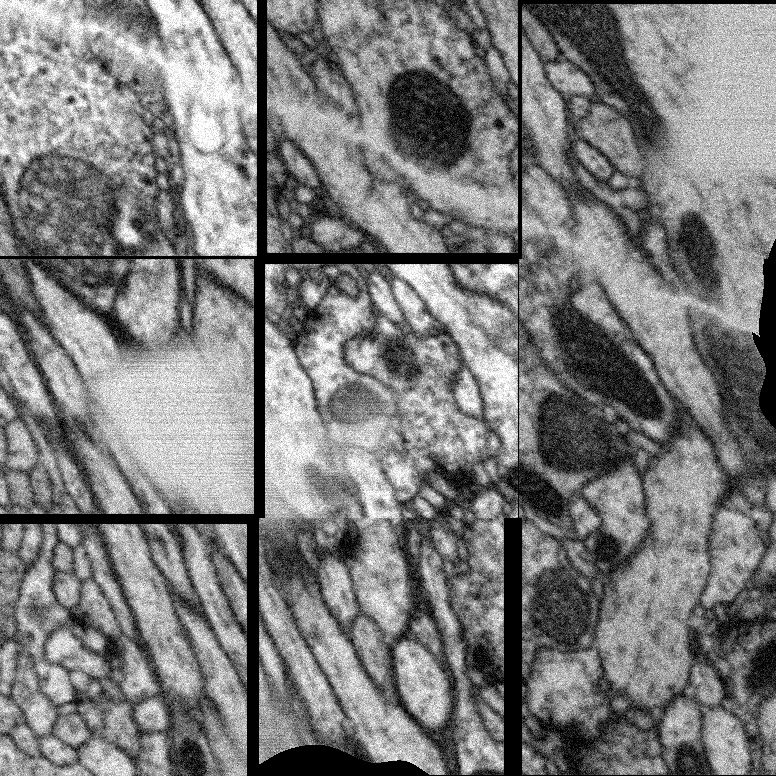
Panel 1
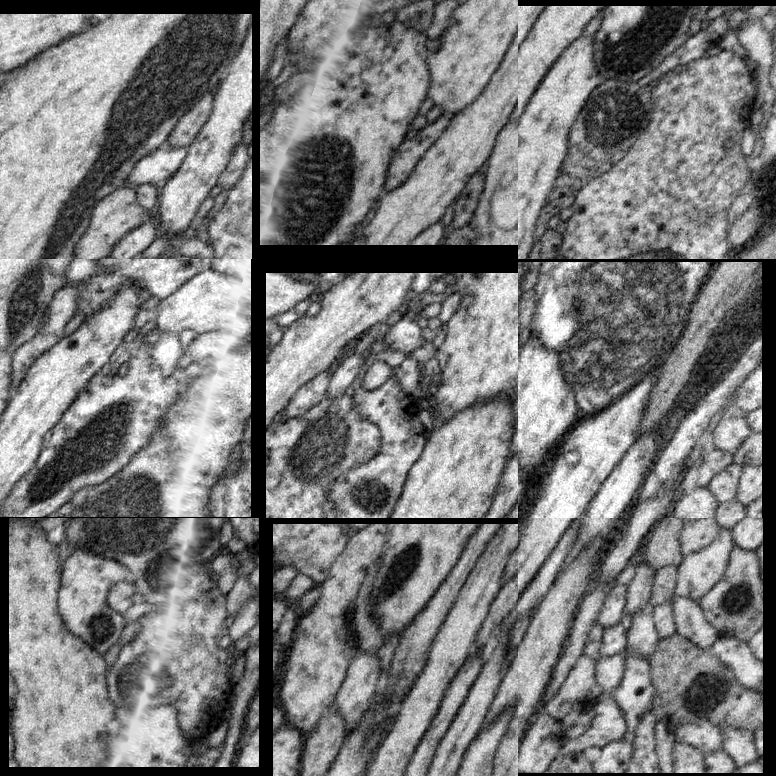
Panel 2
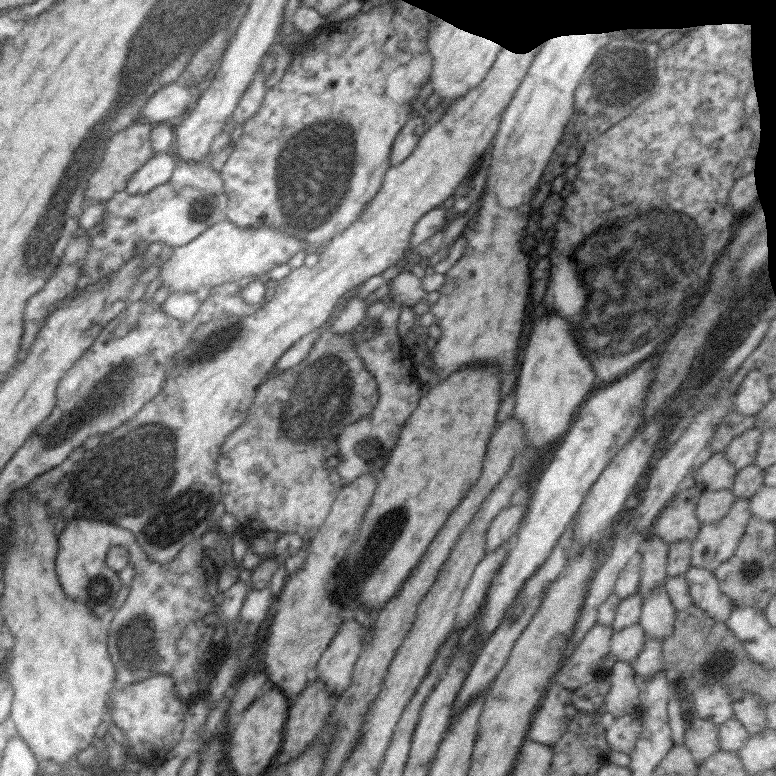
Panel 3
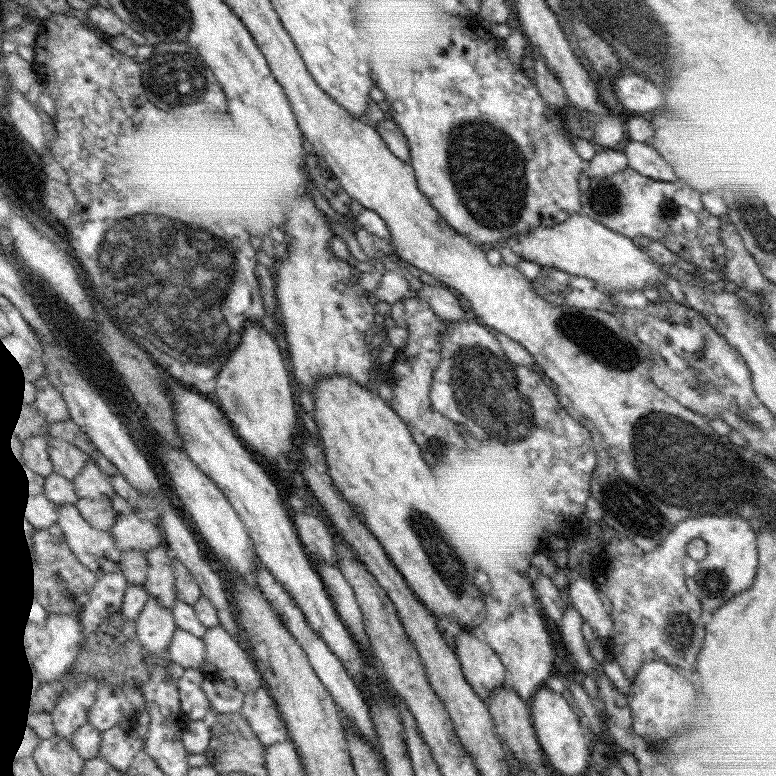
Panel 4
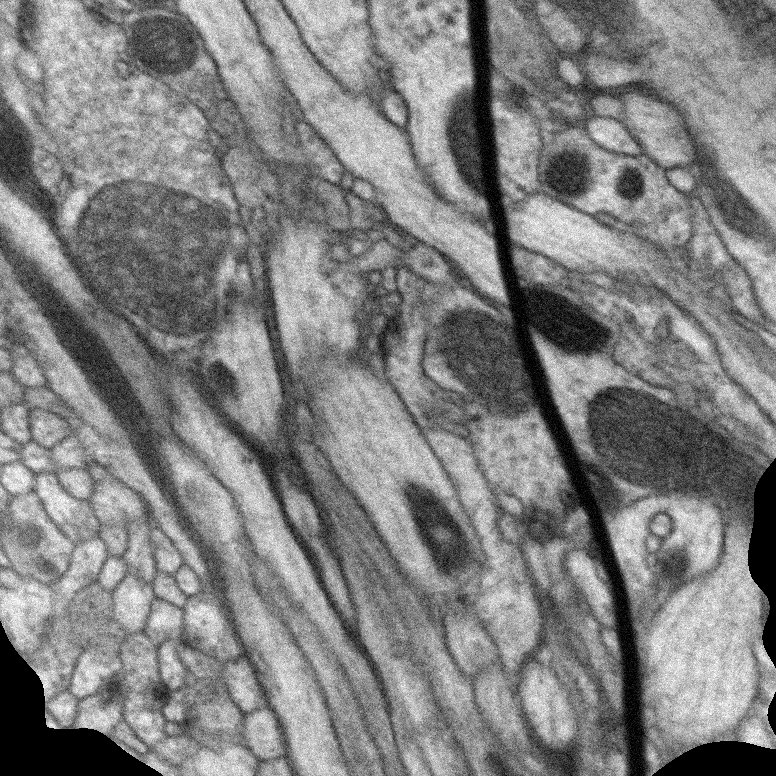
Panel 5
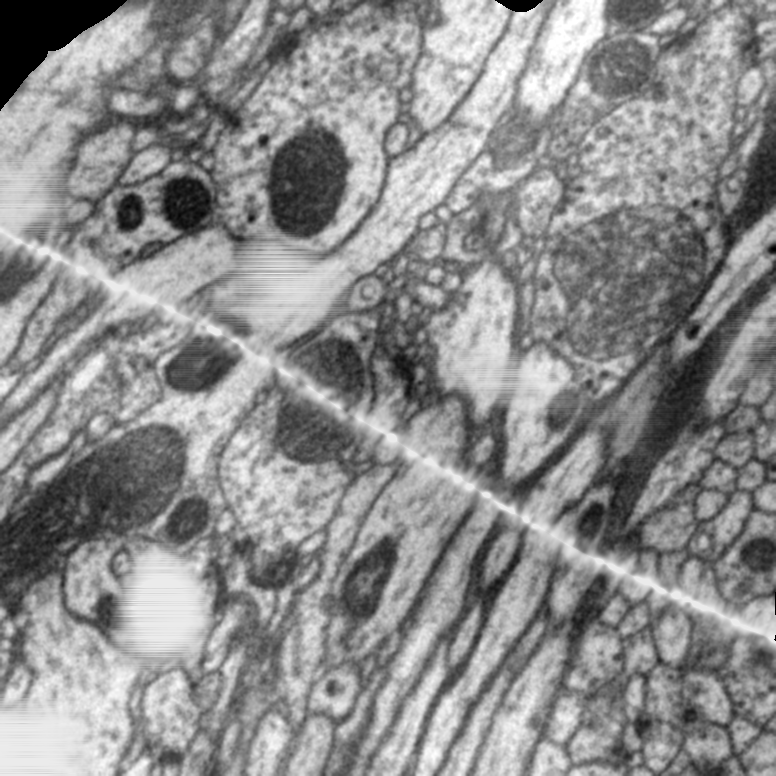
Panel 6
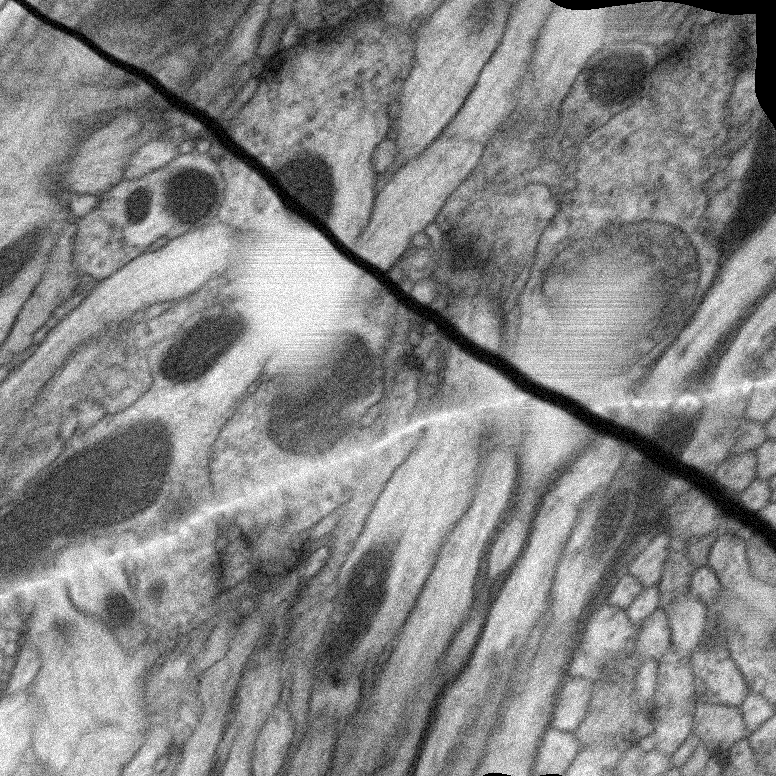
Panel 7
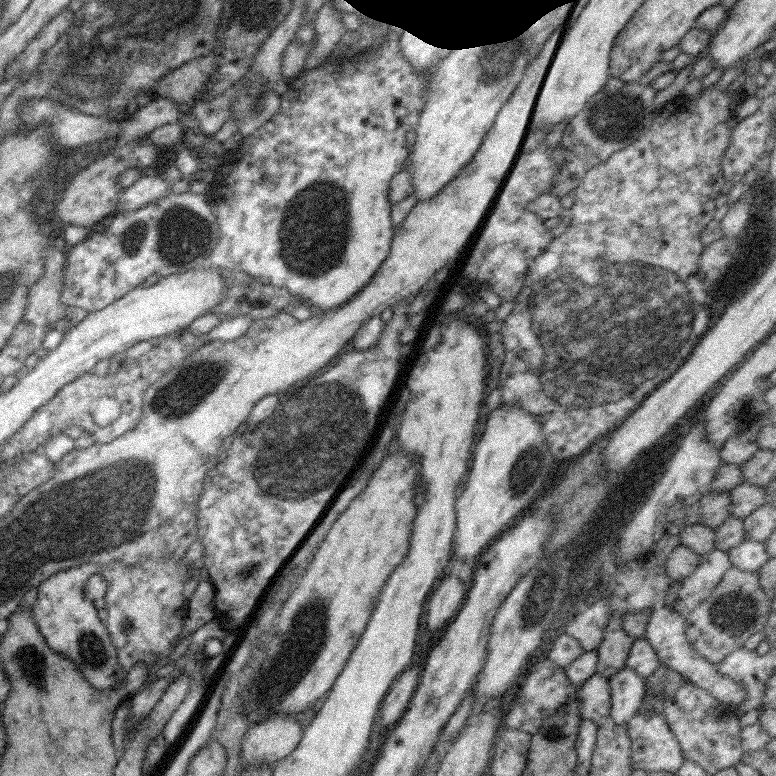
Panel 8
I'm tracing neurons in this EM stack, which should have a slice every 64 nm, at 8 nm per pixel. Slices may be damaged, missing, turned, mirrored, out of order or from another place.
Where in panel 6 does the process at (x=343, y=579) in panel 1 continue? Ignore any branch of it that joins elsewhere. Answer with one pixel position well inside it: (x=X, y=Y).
(x=335, y=696)

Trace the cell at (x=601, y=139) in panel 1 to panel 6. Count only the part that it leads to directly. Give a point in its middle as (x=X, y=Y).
(x=101, y=158)

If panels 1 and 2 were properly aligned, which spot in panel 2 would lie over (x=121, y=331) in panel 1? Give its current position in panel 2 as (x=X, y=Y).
(x=567, y=426)

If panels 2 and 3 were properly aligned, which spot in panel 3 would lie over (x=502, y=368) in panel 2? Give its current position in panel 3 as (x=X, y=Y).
(x=498, y=320)

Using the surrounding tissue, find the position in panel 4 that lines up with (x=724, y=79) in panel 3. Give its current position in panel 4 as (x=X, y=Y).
(x=75, y=86)

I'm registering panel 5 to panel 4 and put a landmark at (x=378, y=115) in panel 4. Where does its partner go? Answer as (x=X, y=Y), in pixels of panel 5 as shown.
(x=375, y=82)

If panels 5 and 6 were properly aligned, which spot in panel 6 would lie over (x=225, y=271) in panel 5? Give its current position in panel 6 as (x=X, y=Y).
(x=559, y=296)

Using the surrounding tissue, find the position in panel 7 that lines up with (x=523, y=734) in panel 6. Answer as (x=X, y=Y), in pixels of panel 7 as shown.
(x=528, y=723)

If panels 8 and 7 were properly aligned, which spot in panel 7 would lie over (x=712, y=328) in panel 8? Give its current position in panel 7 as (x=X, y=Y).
(x=719, y=283)

